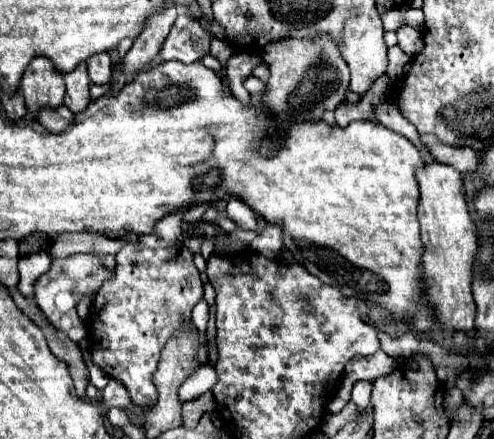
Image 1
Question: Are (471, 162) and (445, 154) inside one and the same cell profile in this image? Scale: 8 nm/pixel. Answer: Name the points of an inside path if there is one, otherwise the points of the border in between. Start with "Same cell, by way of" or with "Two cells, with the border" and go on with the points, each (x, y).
Same cell, by way of (455, 159)

